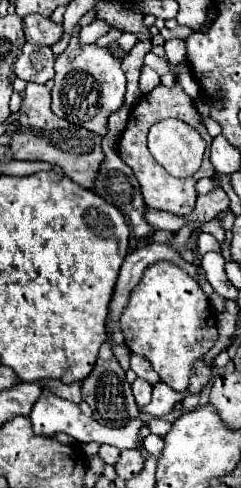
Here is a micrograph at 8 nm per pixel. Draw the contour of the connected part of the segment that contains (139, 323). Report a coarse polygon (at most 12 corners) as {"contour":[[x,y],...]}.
{"contour":[[174,264],[144,270],[120,314],[130,352],[186,392],[216,316]]}

